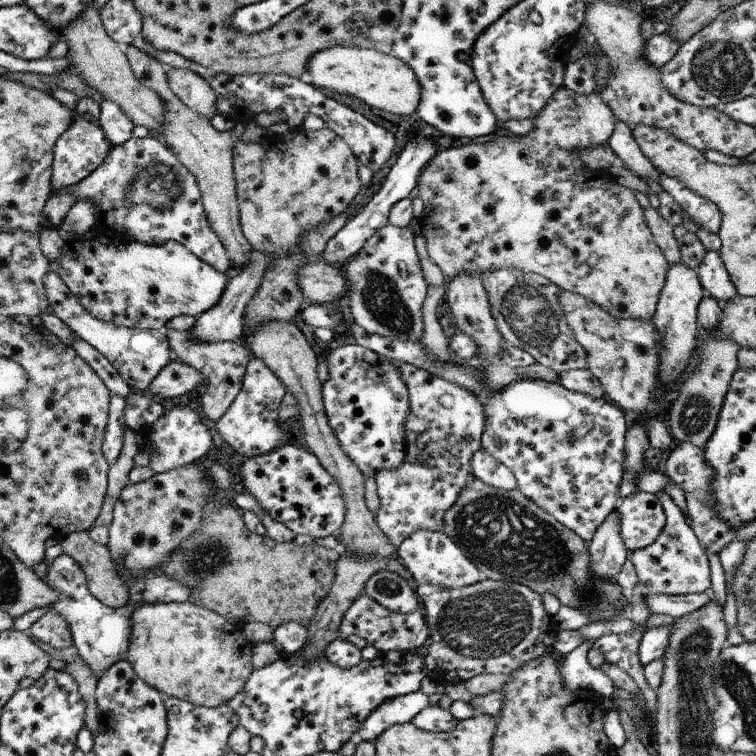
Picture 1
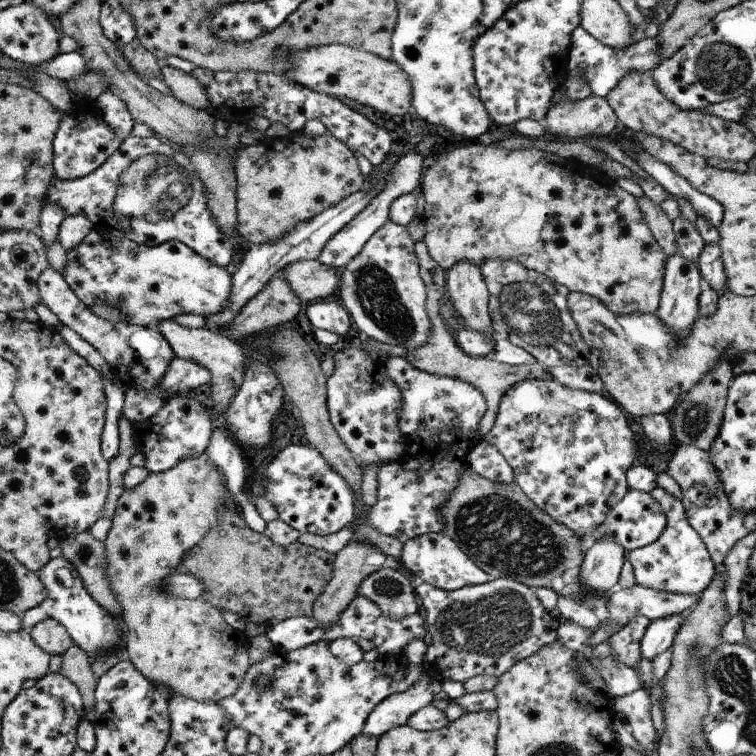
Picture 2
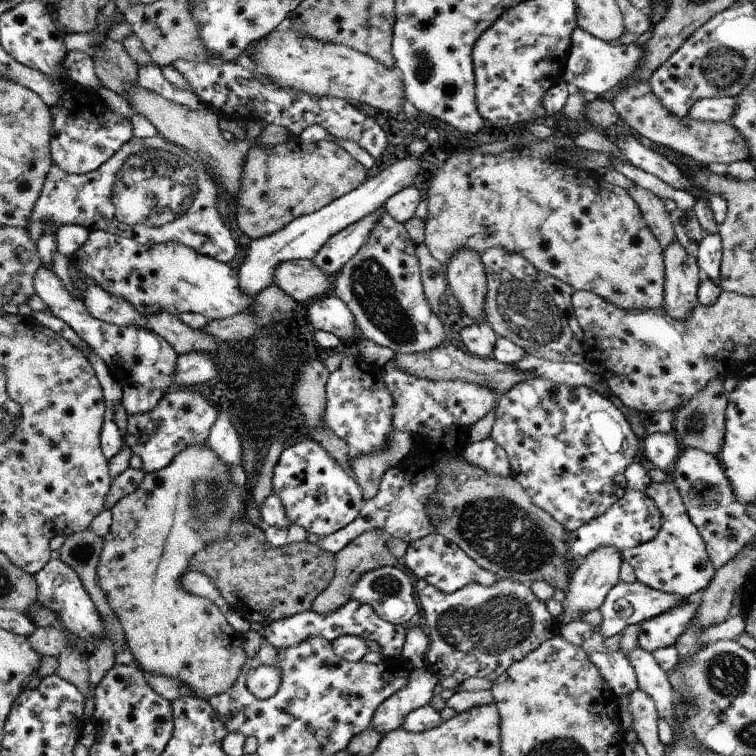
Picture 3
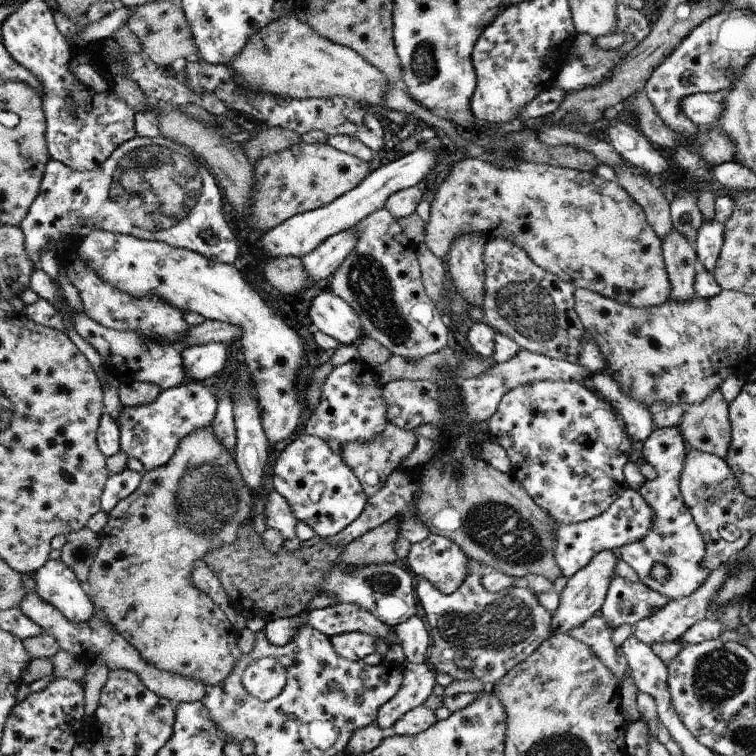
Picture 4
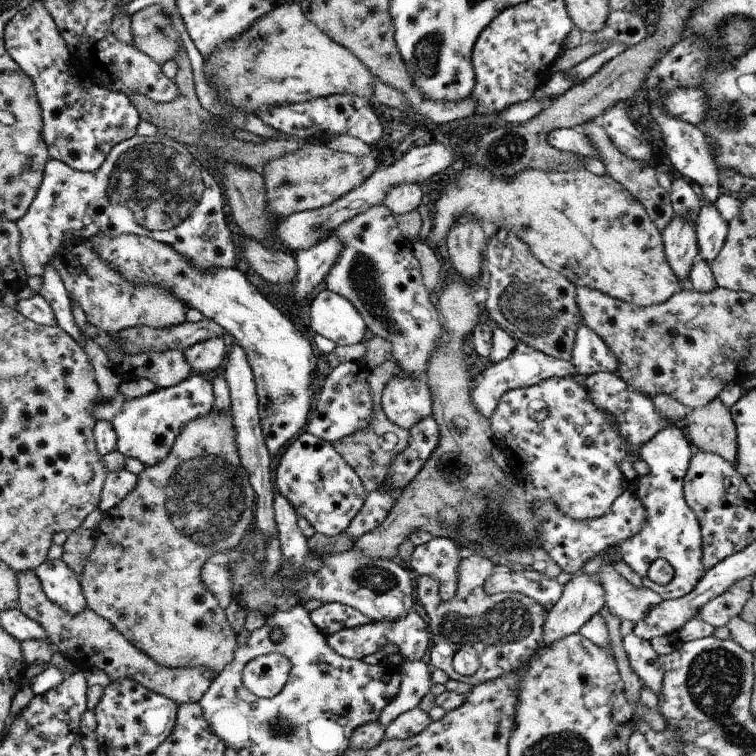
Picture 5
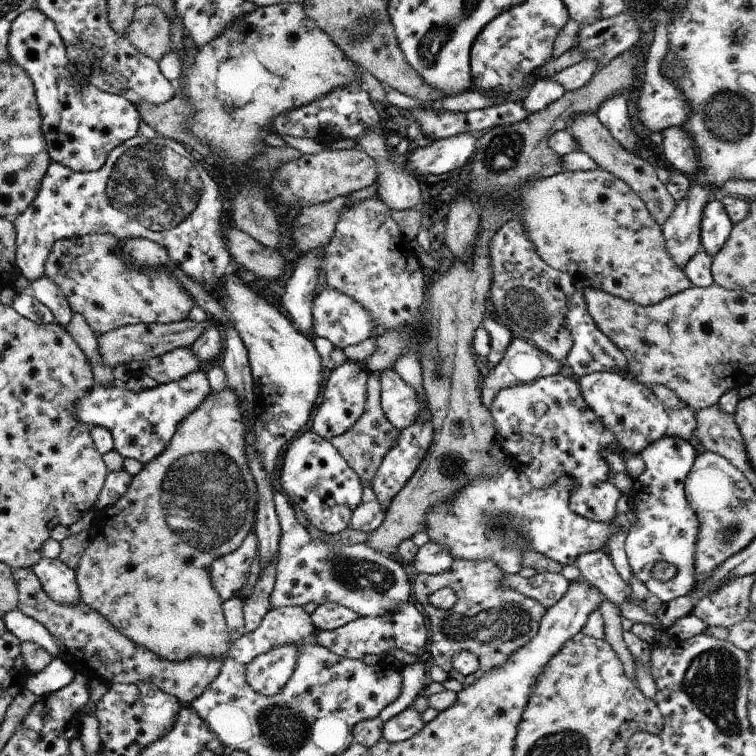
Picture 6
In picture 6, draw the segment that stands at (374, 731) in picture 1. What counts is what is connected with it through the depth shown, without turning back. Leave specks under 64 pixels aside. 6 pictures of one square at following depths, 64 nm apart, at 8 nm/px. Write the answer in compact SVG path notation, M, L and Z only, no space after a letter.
M425 659L403 666L400 672L402 683L400 696L392 704L385 706L380 711L379 717L382 722L388 722L388 720L398 716L403 710L410 708L418 697L424 694L428 667L428 662Z

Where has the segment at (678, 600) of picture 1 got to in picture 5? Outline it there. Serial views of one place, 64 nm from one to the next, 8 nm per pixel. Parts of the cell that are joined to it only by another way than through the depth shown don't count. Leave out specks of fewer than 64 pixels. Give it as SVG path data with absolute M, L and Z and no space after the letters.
M598 554L590 558L582 572L598 578L598 582L604 588L605 604L604 609L618 620L628 620L628 622L637 623L646 618L653 608L656 608L663 598L653 590L640 586L636 588L630 584L624 576L620 576L614 570L613 562L608 564L606 560L609 557L605 554Z

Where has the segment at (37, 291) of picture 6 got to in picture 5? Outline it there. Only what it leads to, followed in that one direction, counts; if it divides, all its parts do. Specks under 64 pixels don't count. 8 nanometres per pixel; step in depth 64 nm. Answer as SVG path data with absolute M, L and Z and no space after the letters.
M52 259L44 268L42 277L44 279L38 294L49 302L57 325L69 336L72 336L76 344L80 345L80 348L84 348L84 335L80 328L76 326L76 322L74 322L69 292L64 286L58 270L52 266Z

